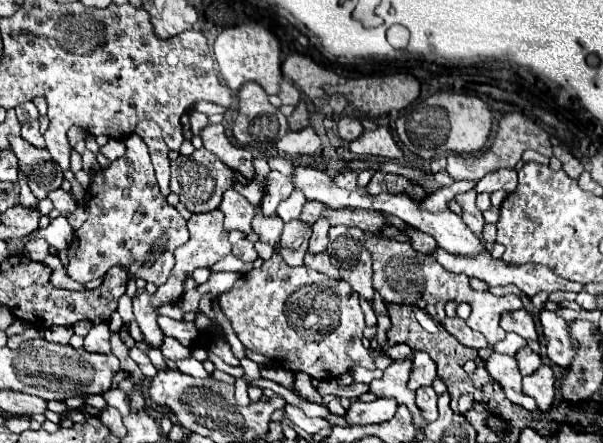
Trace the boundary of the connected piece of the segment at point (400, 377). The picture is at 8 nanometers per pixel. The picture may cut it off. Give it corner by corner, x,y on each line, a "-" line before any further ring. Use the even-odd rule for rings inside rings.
409,355
403,361
393,361
383,371
383,377
371,381
369,387
377,397
393,397
393,399
397,399
399,405
407,405
409,411
413,411
415,427
421,427
425,423
425,419
421,417
421,411
415,405
415,393
407,387
407,381
411,375
411,365
413,365
413,355

